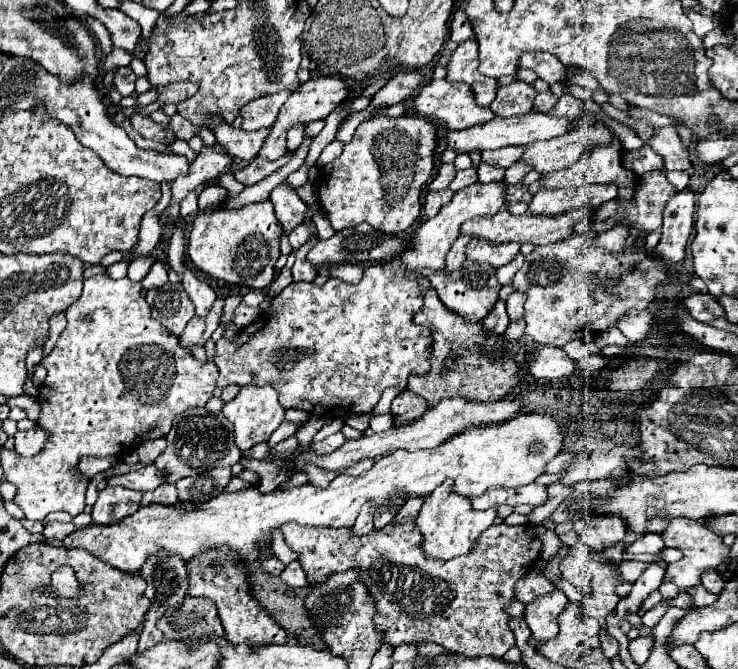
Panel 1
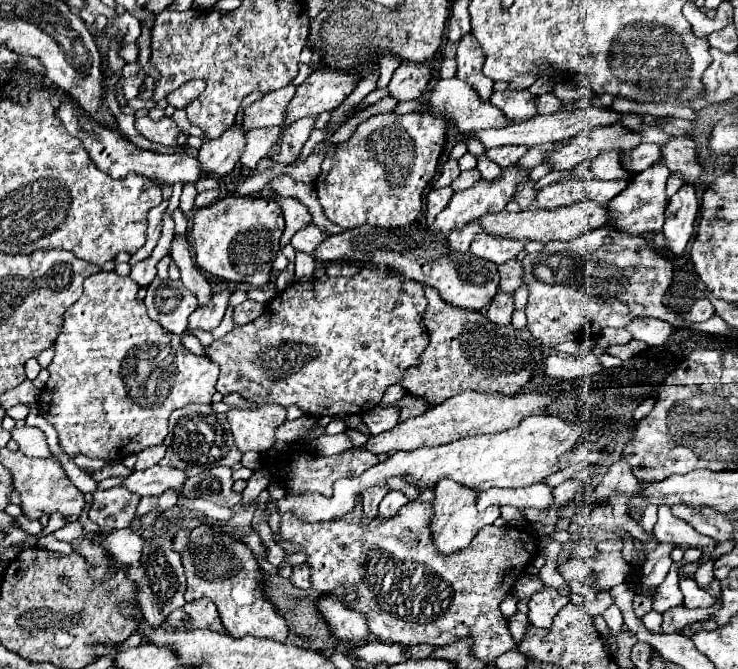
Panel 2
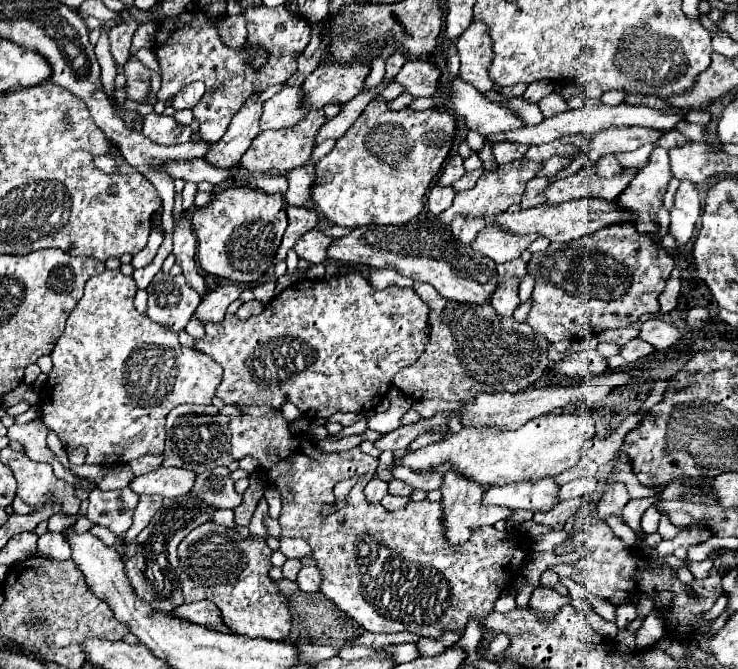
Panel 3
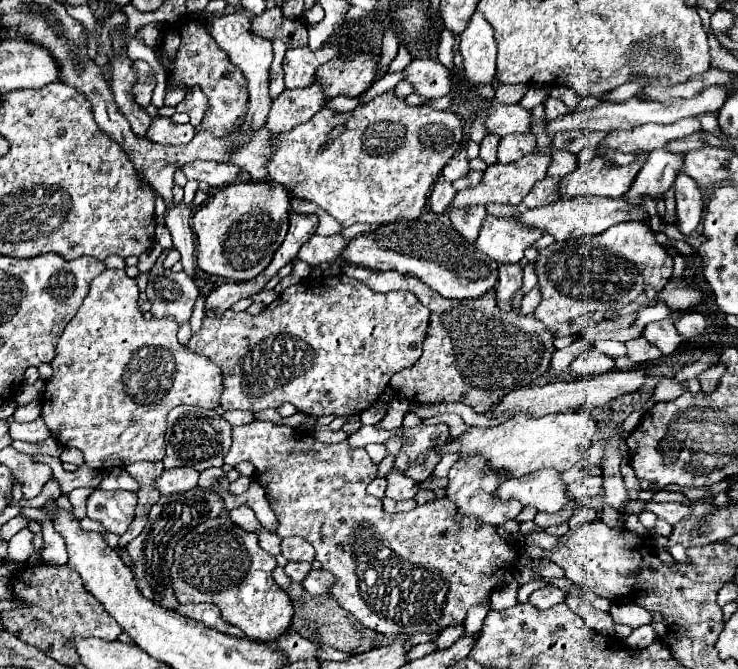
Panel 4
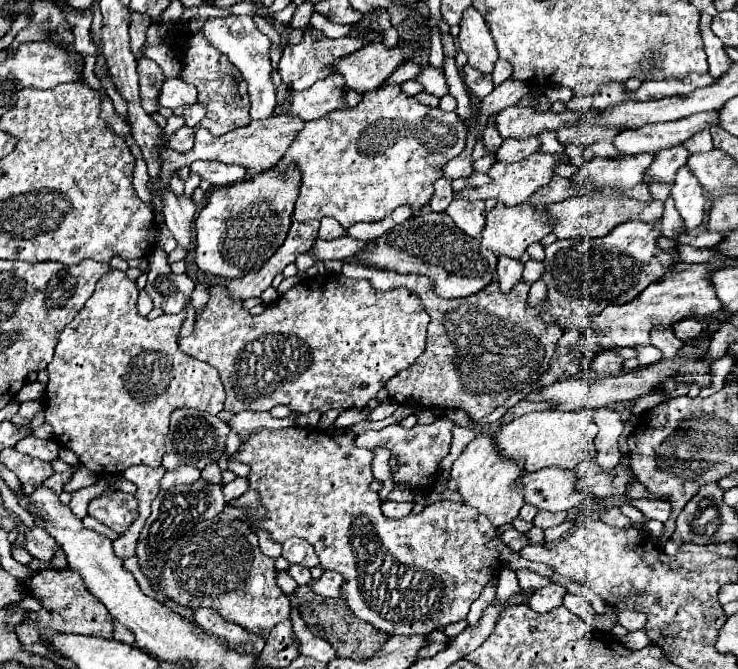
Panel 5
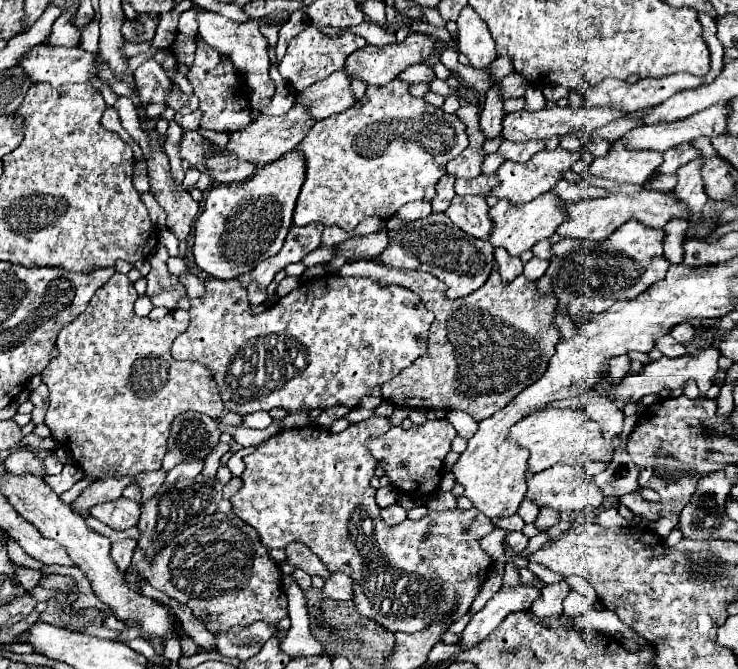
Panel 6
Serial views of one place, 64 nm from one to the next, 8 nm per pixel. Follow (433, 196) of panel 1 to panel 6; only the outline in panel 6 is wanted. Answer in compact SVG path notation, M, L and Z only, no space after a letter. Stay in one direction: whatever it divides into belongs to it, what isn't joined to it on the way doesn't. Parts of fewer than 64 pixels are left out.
M442 176L436 184L436 196L432 200L432 212L444 212L454 198L454 178L452 176Z

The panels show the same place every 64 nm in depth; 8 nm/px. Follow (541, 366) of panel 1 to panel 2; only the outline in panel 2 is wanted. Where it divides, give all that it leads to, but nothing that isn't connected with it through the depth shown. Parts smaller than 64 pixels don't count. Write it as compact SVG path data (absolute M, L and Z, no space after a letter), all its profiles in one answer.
M552 350L546 356L546 362L542 366L542 374L550 378L582 378L588 374L596 374L598 360L588 354L588 356L572 356L572 354L562 354Z

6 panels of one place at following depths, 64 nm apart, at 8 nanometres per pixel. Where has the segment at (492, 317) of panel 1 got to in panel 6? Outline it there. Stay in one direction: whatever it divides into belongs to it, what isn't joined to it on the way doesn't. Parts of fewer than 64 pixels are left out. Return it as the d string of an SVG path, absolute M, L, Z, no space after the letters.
M496 248L494 250L494 256L496 256L496 264L498 264L498 274L502 276L502 282L512 282L514 278L518 278L522 274L522 268L524 268L524 262L520 258L514 258L510 256L506 250L502 248Z

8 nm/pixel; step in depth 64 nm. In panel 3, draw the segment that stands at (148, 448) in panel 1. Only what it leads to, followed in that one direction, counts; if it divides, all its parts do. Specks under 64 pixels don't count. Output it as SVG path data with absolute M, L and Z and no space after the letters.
M163 454L145 455L137 460L130 462L130 468L134 475L147 474L162 465L164 460Z

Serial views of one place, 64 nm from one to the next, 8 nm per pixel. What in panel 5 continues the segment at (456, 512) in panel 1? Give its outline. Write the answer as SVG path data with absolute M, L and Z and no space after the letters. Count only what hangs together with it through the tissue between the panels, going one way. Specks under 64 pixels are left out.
M500 422L486 426L466 446L466 450L460 454L460 458L452 466L452 480L456 480L458 494L462 496L464 504L486 514L496 528L512 522L518 516L520 508L524 506L522 492L518 488L512 488L512 482L522 476L522 462L508 462L494 450L494 434L498 426Z

